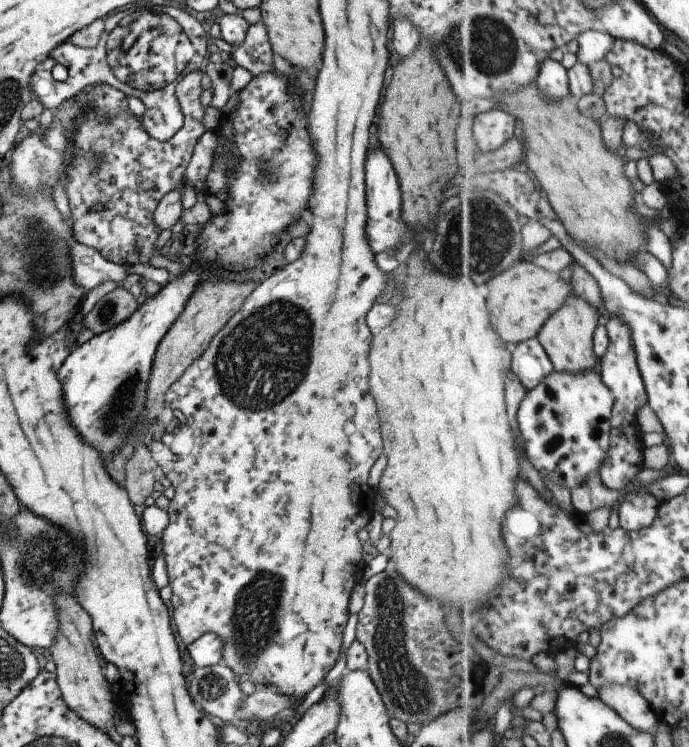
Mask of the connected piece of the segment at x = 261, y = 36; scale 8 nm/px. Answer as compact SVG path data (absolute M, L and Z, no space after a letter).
M259 19L257 24L248 25L244 41L230 53L236 66L245 68L251 76L274 70L271 63L272 50L267 31Z

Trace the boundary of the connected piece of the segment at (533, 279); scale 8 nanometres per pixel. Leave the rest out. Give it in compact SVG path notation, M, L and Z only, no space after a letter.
M529 258L519 260L492 278L491 282L487 284L492 325L497 334L511 347L537 337L549 318L565 305L574 292L571 282L565 282L558 273L537 266Z

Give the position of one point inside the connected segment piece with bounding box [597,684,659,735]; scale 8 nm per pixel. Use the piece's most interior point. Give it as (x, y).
(627, 701)

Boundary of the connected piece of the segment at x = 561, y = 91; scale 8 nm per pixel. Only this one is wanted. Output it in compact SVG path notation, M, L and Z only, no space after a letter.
M547 58L541 64L540 73L537 78L538 86L541 92L549 98L549 100L557 100L557 98L565 98L570 92L569 70L560 62L551 58Z

